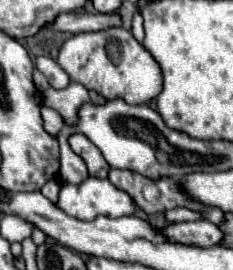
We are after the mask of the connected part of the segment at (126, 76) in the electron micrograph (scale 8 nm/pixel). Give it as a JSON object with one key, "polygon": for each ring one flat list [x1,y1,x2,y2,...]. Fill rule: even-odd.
{"polygon":[[118,26,100,32,82,32,64,42,58,64,70,74,70,80,100,92,104,98,124,98,128,104,144,104,162,92,162,70,152,54,132,36,130,30]]}

